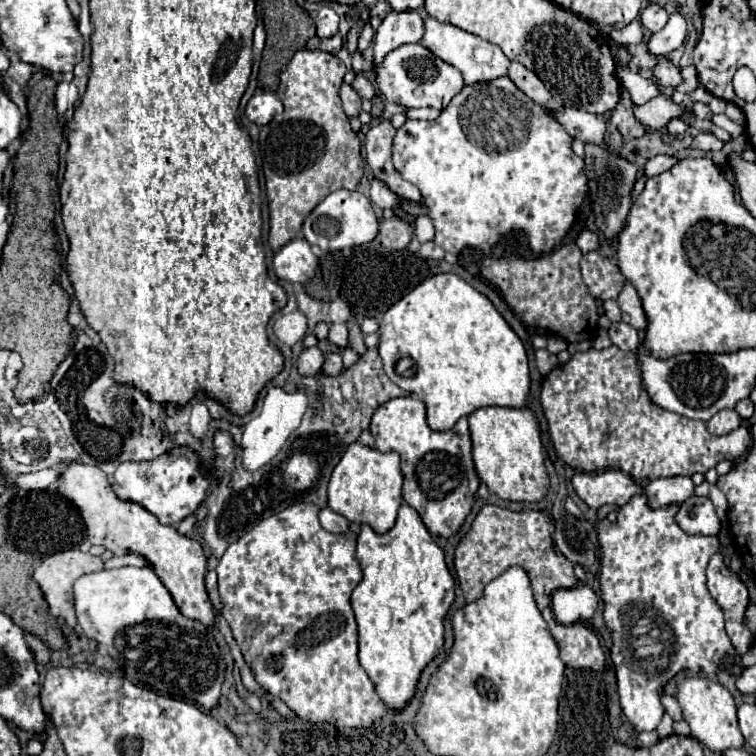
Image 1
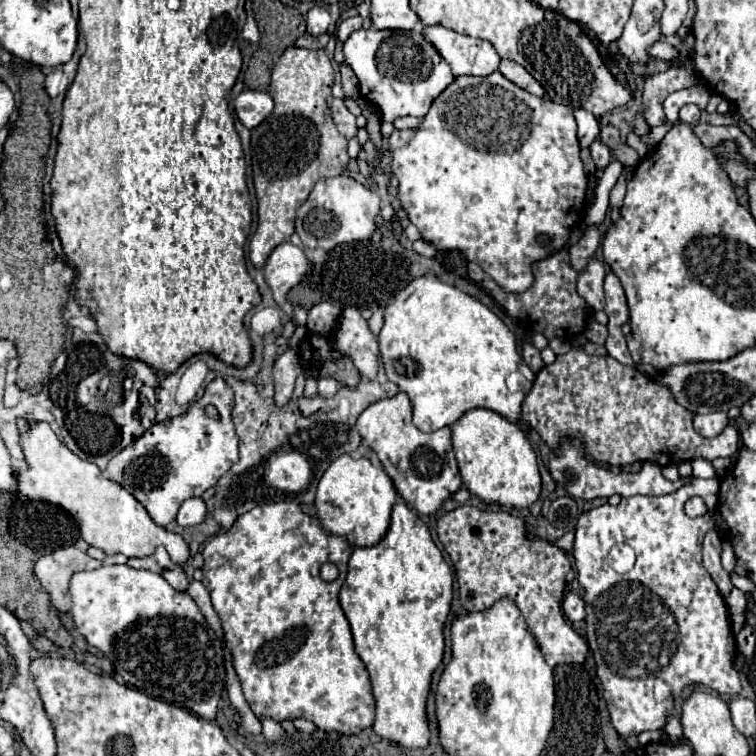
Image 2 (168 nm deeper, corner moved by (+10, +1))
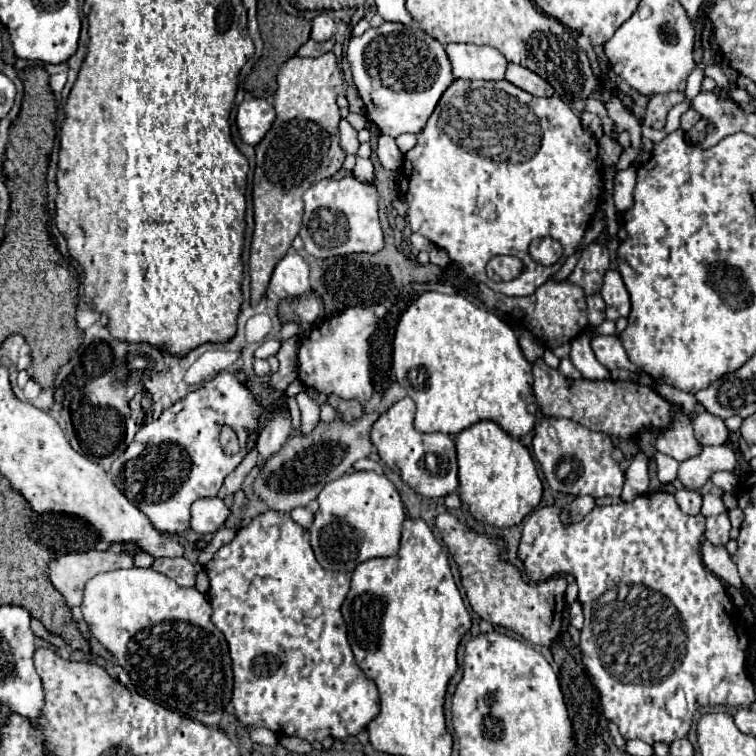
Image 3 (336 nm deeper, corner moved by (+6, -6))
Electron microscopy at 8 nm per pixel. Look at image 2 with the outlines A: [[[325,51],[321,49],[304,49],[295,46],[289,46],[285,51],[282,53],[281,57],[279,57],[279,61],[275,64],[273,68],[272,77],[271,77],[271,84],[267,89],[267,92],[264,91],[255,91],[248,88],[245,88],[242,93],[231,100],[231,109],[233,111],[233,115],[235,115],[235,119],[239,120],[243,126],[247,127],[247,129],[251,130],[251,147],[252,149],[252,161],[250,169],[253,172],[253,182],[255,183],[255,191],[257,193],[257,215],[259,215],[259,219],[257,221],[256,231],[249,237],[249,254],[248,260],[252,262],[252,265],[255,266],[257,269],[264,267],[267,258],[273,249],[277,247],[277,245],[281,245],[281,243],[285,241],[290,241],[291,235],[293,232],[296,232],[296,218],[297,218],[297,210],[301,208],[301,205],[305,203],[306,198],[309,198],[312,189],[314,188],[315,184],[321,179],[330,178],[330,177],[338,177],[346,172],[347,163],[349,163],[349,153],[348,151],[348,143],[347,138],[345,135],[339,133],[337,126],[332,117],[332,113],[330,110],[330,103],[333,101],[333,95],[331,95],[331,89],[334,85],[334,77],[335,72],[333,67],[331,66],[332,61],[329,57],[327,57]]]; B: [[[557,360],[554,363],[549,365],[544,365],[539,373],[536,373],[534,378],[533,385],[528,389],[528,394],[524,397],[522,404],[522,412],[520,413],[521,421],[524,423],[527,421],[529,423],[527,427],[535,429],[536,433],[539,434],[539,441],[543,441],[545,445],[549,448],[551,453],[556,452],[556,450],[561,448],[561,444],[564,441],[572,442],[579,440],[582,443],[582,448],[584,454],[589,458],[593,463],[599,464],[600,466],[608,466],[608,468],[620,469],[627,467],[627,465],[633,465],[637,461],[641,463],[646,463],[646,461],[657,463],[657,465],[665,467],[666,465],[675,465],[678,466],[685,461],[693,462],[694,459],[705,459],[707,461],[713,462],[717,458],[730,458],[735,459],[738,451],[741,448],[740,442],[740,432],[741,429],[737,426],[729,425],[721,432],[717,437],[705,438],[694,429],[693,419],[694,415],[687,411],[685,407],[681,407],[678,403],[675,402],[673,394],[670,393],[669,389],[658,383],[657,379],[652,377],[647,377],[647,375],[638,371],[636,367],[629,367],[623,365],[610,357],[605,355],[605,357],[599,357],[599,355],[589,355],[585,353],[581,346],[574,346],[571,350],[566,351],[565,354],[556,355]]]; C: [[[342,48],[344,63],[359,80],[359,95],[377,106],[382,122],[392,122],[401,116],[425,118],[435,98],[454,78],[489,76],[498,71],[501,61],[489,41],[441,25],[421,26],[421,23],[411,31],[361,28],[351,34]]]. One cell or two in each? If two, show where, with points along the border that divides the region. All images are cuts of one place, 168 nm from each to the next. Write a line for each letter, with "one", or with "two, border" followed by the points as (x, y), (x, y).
A: two, border (265, 92), (272, 98), (273, 107), (263, 120), (251, 130)
B: one
C: two, border (421, 26), (420, 34), (447, 63), (454, 77)

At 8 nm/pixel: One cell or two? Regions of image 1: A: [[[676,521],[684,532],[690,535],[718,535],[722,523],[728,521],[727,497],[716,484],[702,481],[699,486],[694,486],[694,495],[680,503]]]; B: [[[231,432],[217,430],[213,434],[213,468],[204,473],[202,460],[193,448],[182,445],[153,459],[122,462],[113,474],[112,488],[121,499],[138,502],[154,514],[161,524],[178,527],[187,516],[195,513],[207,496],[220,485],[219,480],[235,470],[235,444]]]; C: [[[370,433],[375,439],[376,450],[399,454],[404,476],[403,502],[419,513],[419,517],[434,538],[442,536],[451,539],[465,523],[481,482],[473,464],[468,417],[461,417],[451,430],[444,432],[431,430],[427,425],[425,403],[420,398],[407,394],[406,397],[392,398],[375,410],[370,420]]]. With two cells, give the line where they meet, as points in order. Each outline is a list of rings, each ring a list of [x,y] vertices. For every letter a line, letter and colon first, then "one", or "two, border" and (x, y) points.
A: two, border (694, 495), (706, 496), (713, 504), (715, 512), (722, 522)
B: one
C: one

